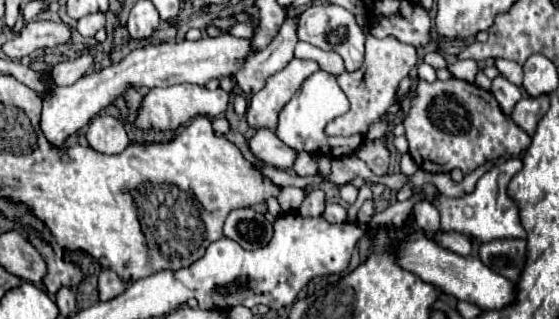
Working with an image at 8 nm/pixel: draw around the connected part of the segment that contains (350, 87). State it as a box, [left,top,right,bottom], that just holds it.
[325,36,417,136]

